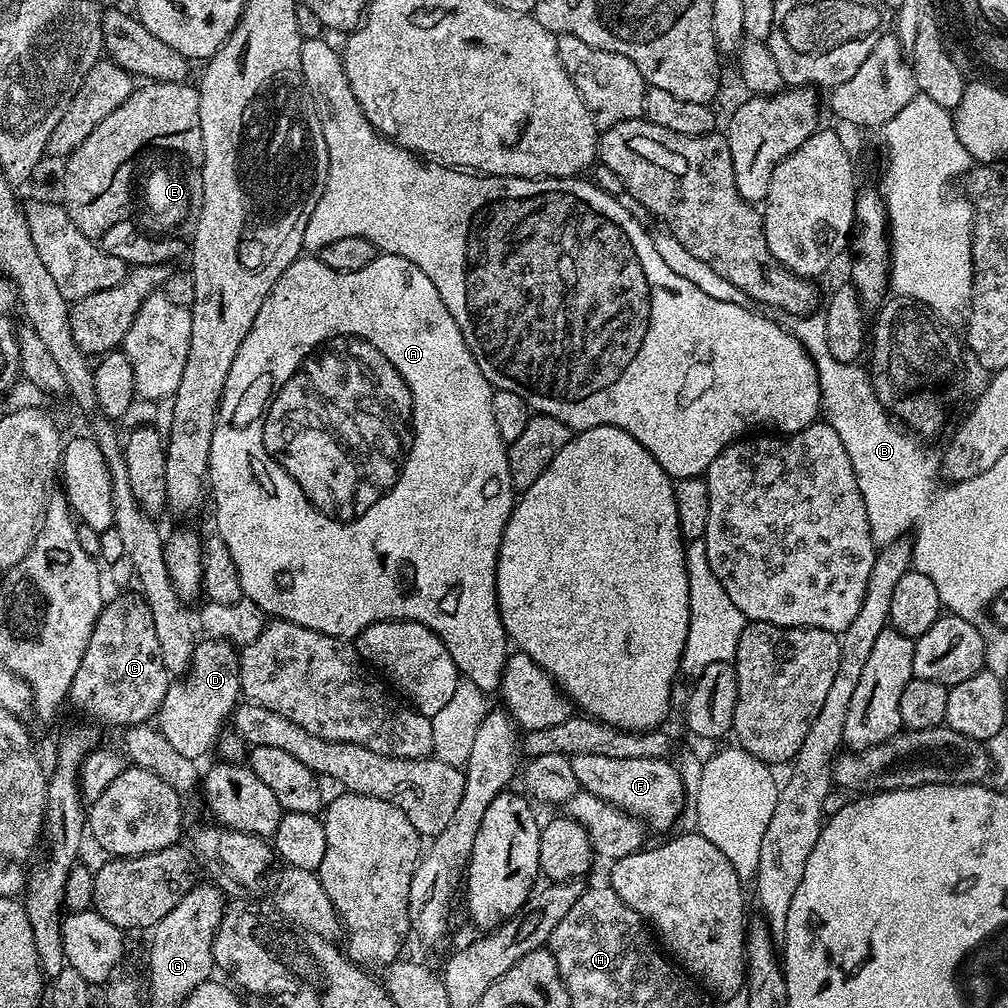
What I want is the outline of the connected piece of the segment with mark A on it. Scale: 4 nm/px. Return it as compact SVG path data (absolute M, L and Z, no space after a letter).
M304 254L297 258L280 275L278 282L274 282L266 302L262 302L262 310L258 310L258 318L254 318L254 326L250 326L250 334L242 338L242 346L238 346L238 354L234 354L234 366L230 366L230 374L226 374L224 393L216 415L214 438L210 442L210 462L206 480L210 485L210 492L212 488L212 500L216 503L215 531L226 542L226 546L230 546L234 566L238 566L238 578L242 578L244 596L252 600L269 617L294 622L298 626L306 626L310 630L318 630L322 634L330 634L334 638L349 642L355 641L356 636L362 634L362 630L366 630L366 626L379 620L413 620L419 624L425 624L446 646L450 658L454 658L457 673L463 679L474 682L482 692L495 693L500 687L504 663L510 655L508 632L502 626L500 607L496 601L496 563L500 553L502 534L506 530L506 522L512 513L514 489L510 478L508 450L504 440L498 434L498 426L494 426L493 391L492 385L478 366L476 356L466 346L466 338L462 338L462 330L458 322L454 322L450 310L446 310L446 302L442 302L442 294L438 294L434 282L430 282L430 278L426 278L426 274L422 274L422 270L414 266L414 262L401 256L377 254L374 262L370 262L370 266L365 266L362 270L339 272L330 270L330 266L326 266L315 255Z

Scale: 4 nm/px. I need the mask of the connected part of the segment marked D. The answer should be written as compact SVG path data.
M201 639L192 661L188 663L186 675L169 683L156 715L157 727L178 754L200 760L219 741L222 726L229 721L241 697L240 688L240 653L237 645L229 640Z

